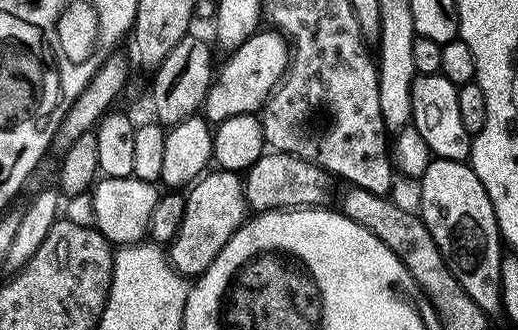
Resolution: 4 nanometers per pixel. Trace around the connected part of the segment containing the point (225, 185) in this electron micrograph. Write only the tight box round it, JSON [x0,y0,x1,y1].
[167,169,246,279]

